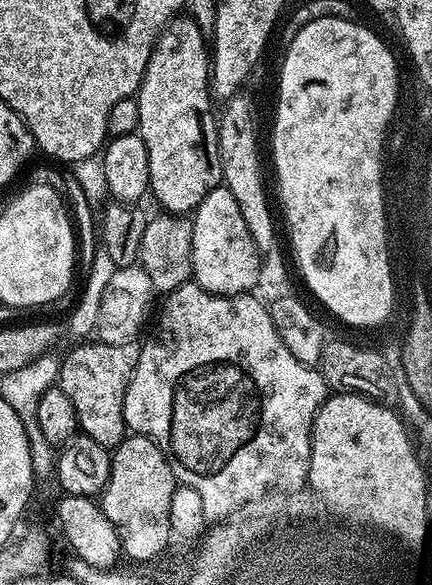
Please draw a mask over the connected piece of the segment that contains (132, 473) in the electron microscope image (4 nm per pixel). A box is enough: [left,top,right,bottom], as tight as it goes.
[101,435,177,560]

